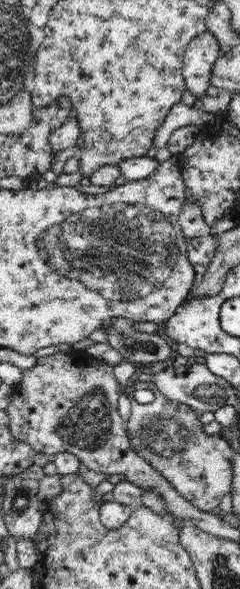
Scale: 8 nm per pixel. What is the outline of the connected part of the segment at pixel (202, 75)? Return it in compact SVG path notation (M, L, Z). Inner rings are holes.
M210 31L193 40L183 57L183 76L187 91L196 100L207 96L206 91L212 85L212 67L223 54L220 45Z

